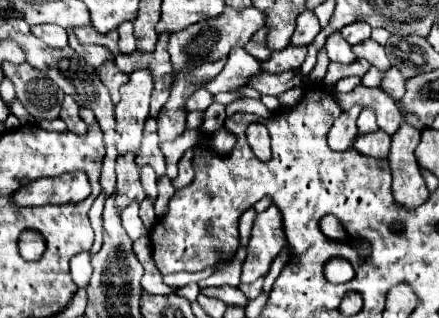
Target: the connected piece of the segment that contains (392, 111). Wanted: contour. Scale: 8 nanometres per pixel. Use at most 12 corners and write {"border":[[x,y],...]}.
{"border":[[357,86],[339,94],[339,106],[371,108],[379,128],[393,136],[399,108],[379,88]]}

